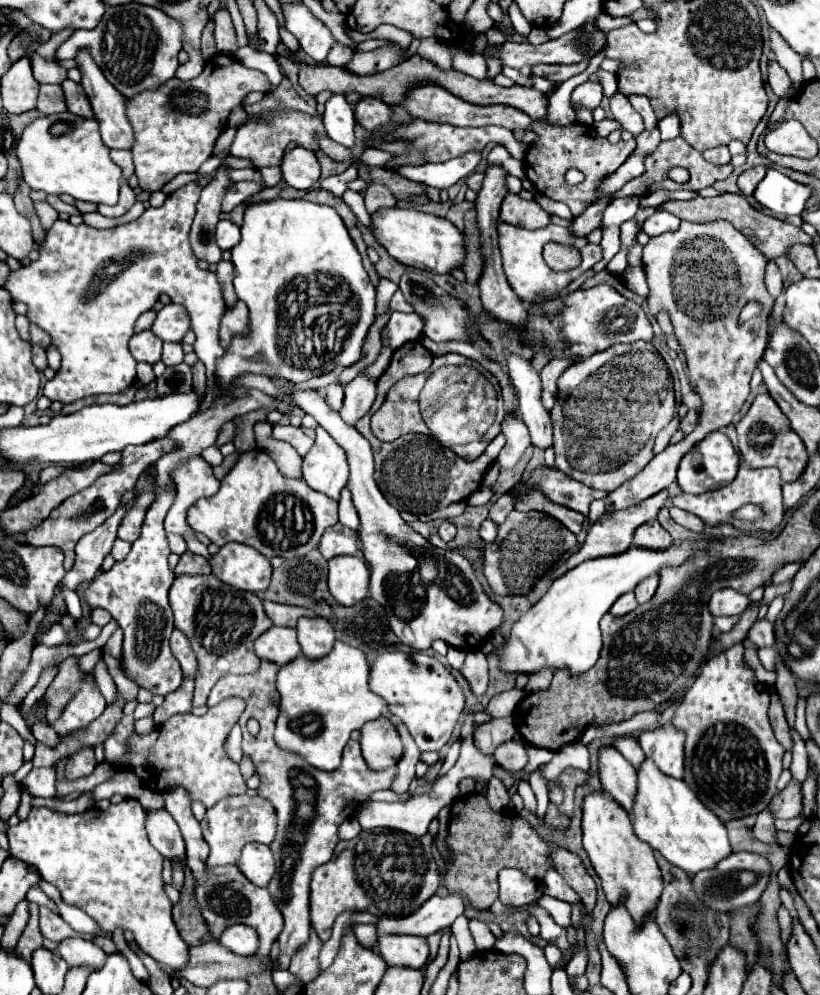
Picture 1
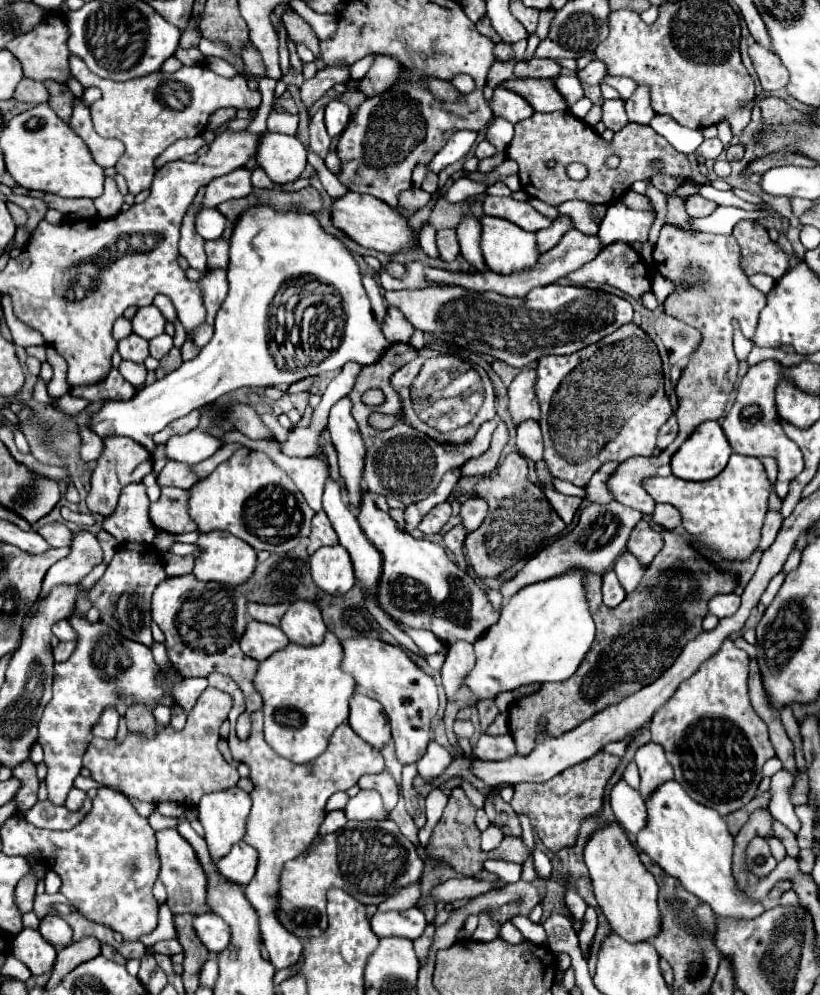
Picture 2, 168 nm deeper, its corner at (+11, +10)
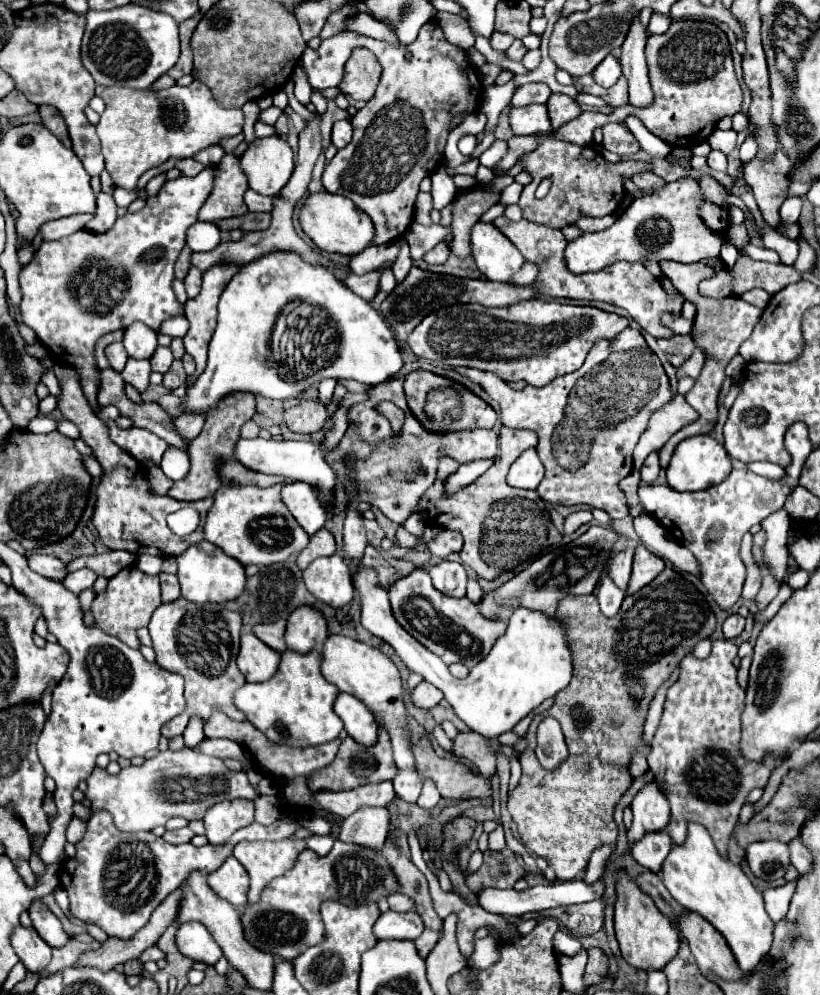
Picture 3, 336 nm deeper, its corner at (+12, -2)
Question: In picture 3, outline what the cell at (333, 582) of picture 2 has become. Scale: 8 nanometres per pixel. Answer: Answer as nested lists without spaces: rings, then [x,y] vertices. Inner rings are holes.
[[[340,554],[314,560],[304,570],[304,582],[314,598],[334,608],[346,606],[354,596],[352,576]]]

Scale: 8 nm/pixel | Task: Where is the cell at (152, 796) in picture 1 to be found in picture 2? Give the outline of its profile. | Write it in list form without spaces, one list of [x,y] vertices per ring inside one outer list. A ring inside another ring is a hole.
[[[155,812],[151,818],[149,818],[149,824],[153,830],[165,830],[165,828],[177,828],[177,822],[179,818],[165,818],[161,816],[159,812]]]

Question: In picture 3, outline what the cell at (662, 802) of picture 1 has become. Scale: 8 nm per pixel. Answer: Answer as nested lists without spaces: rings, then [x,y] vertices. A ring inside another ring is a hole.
[[[688,822],[686,840],[684,844],[672,844],[668,858],[662,862],[660,878],[678,904],[706,918],[726,938],[740,968],[752,972],[770,950],[774,922],[764,910],[762,894],[756,892],[740,864],[718,852],[706,826]]]

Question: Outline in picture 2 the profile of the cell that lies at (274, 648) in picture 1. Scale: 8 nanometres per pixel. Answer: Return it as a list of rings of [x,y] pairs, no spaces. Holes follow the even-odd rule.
[[[257,620],[247,622],[245,634],[241,638],[241,650],[257,662],[269,658],[277,650],[283,650],[287,644],[289,638],[277,626],[269,626]]]

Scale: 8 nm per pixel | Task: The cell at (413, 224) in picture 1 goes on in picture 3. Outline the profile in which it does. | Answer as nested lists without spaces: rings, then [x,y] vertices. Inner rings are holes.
[[[328,192],[308,196],[308,200],[300,212],[300,224],[302,224],[302,230],[312,238],[312,242],[320,250],[338,252],[338,254],[346,254],[346,256],[360,254],[364,248],[372,246],[374,236],[376,236],[376,228],[368,214],[364,214],[360,208],[356,210],[356,206],[348,198],[334,196]]]

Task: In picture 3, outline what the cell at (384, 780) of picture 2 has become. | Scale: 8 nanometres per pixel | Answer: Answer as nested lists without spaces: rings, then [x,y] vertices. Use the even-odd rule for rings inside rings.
[[[360,806],[352,816],[342,822],[338,840],[356,842],[380,850],[388,836],[388,830],[390,810],[386,806]]]

